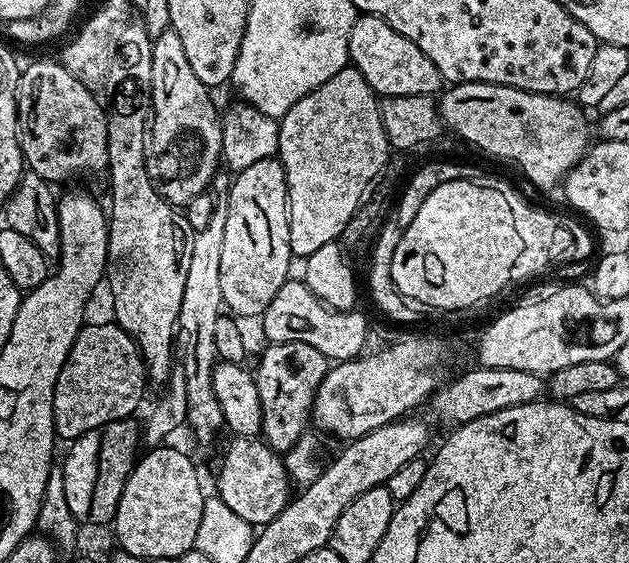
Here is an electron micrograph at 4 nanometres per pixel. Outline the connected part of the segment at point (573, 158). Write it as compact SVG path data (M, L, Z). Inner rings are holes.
M459 82L448 89L439 98L442 123L483 153L521 166L541 190L558 189L571 168L590 150L586 111L568 97L533 94L486 82Z

